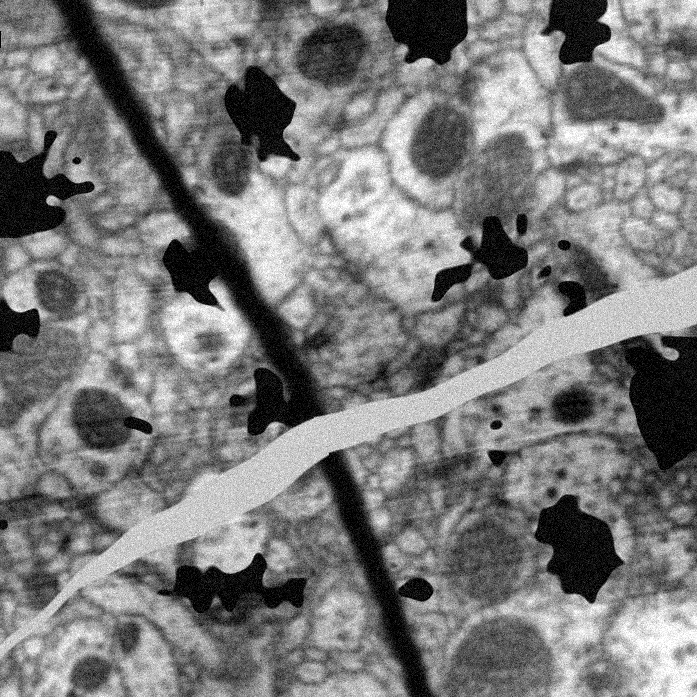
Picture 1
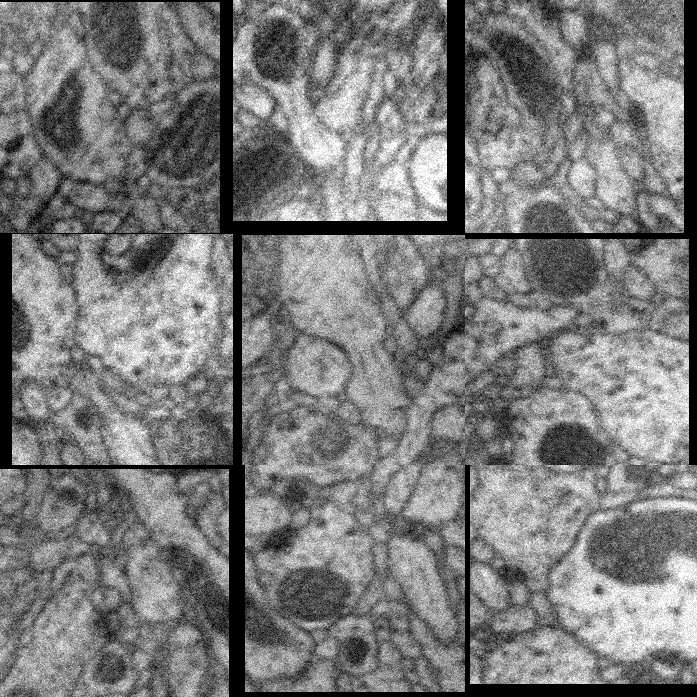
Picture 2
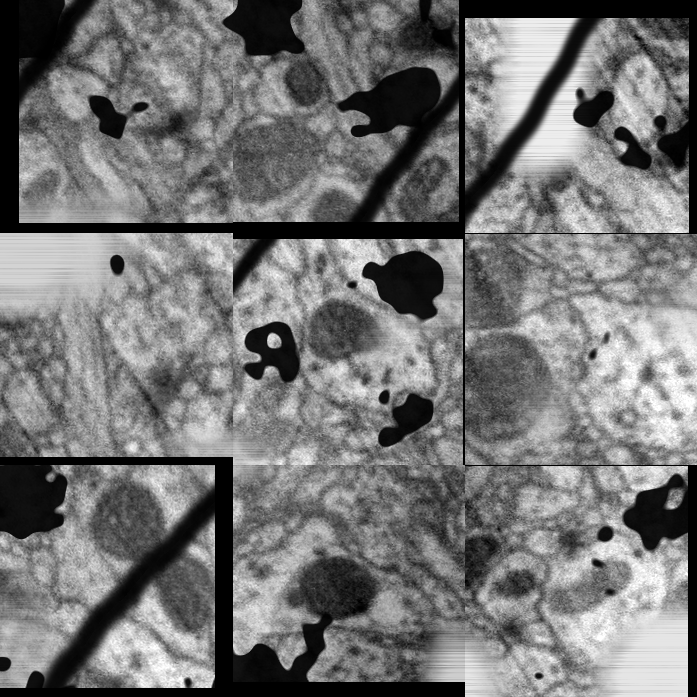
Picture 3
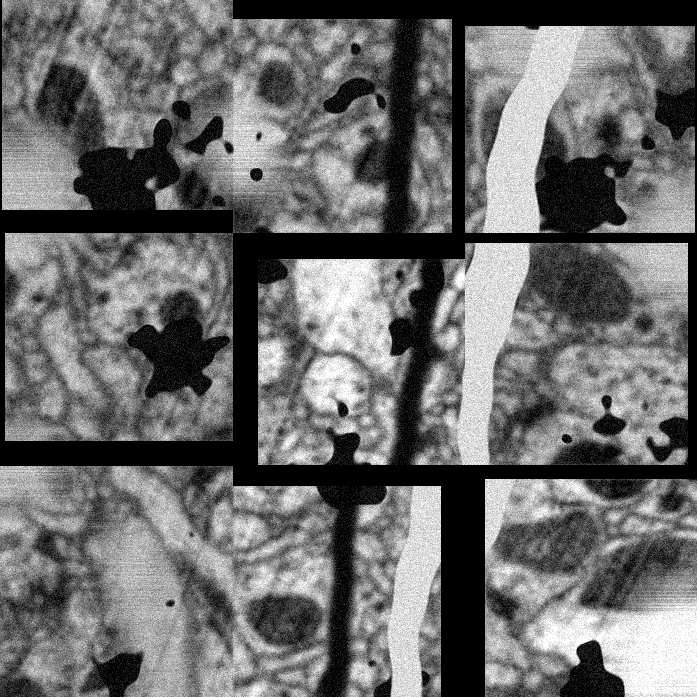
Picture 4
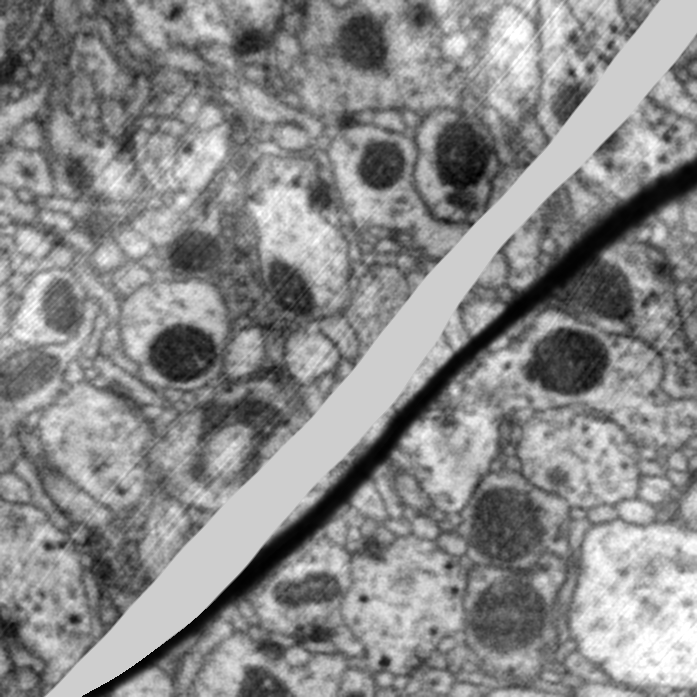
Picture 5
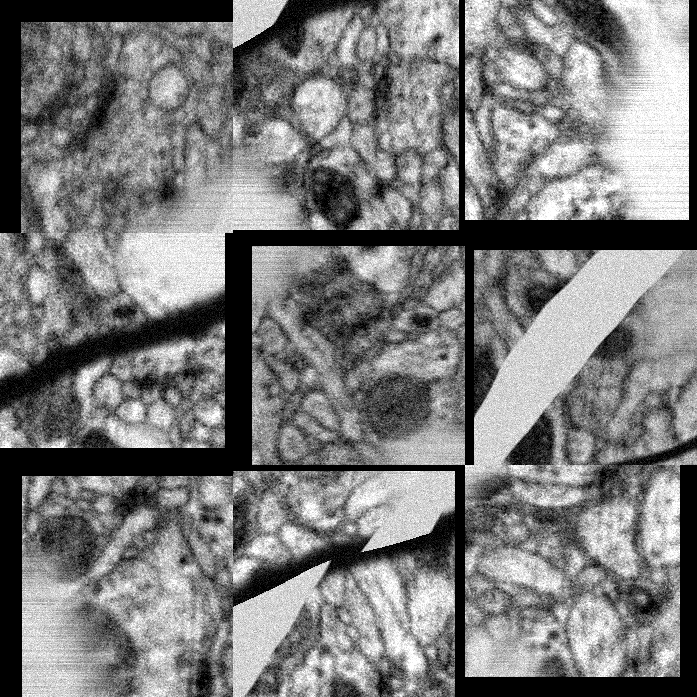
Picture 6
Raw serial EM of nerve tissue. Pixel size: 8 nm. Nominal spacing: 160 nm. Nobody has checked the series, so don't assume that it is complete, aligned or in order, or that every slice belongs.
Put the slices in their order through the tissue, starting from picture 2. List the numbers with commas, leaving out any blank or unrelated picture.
2, 4, 5, 3, 1, 6

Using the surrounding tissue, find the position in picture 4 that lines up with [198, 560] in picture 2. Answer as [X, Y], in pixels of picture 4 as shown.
[197, 554]

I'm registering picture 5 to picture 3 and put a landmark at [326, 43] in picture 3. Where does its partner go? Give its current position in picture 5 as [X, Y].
[81, 273]

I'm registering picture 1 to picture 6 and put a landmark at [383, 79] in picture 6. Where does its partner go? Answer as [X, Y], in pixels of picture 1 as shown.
[337, 329]

